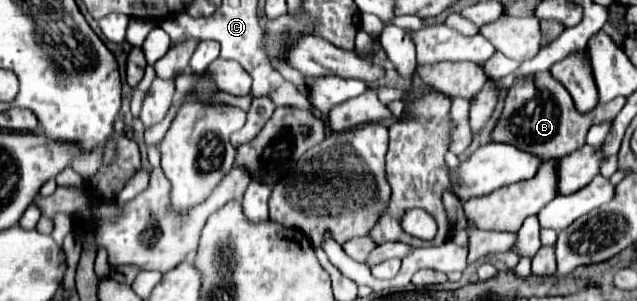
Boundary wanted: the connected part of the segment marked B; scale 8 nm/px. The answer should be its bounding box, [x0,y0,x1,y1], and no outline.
[491,72,621,162]

